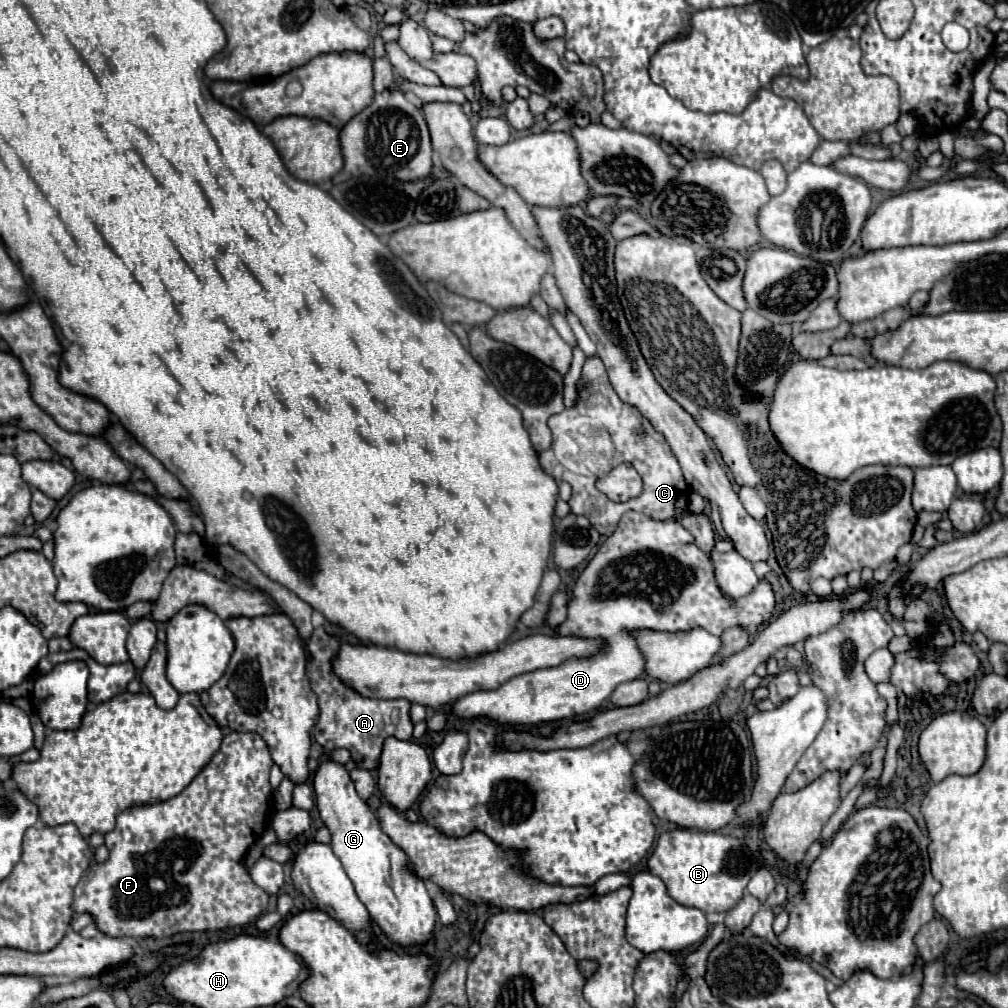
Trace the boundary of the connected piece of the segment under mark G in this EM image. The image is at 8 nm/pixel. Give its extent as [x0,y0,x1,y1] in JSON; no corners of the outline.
[312,760,438,946]

